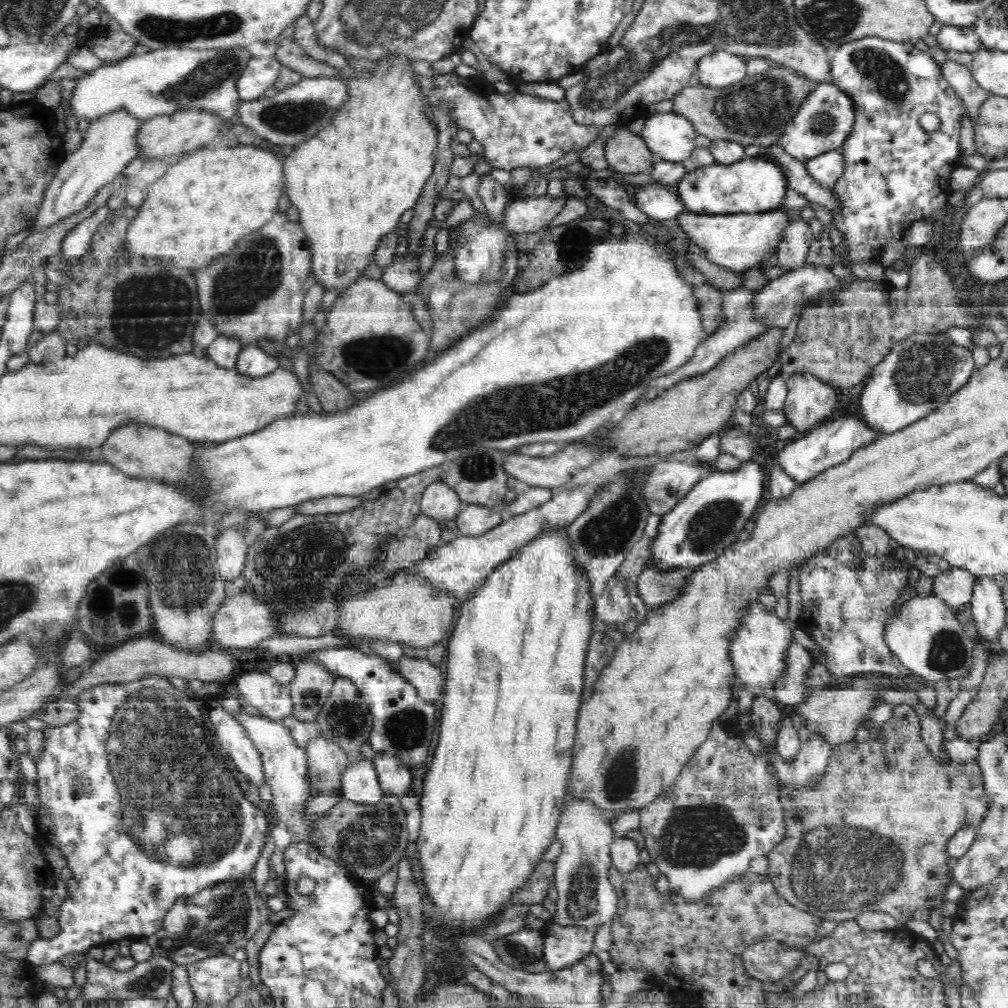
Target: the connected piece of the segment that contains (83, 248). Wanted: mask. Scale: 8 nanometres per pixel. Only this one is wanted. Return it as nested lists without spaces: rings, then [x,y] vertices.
[[[107,204],[98,208],[94,214],[88,216],[83,222],[76,224],[75,228],[66,233],[61,242],[62,258],[66,262],[76,262],[90,250],[90,240],[108,217],[109,210]]]

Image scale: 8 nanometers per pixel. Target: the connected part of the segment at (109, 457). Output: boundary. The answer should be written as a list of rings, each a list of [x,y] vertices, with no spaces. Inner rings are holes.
[[[126,422],[110,432],[110,436],[100,448],[100,453],[104,460],[116,466],[118,470],[125,471],[129,476],[162,479],[170,483],[187,483],[188,476],[191,476],[190,460],[194,458],[196,446],[198,443],[162,428]]]

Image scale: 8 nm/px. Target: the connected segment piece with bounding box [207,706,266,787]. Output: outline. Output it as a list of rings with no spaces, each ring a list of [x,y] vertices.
[[[221,706],[207,710],[220,743],[219,747],[230,755],[239,772],[245,774],[254,786],[265,784],[261,754],[249,737],[248,731],[234,715],[224,711]]]

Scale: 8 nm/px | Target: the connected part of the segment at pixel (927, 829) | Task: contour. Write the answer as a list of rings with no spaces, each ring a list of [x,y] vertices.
[[[908,704],[896,706],[892,711],[892,717],[883,725],[885,729],[882,729],[880,738],[868,739],[864,742],[851,740],[847,743],[833,745],[828,766],[816,789],[810,789],[808,792],[792,791],[782,785],[780,804],[785,810],[785,840],[768,854],[767,875],[774,883],[778,894],[786,902],[799,909],[810,911],[822,920],[834,920],[839,923],[855,919],[862,914],[862,911],[873,910],[888,913],[903,925],[909,918],[912,918],[915,910],[934,909],[943,902],[947,886],[952,881],[952,878],[948,877],[949,856],[946,853],[948,840],[963,826],[978,826],[987,813],[989,797],[985,793],[981,770],[976,760],[969,764],[958,764],[953,760],[949,764],[938,762],[937,755],[932,754],[920,739],[920,718],[915,709]]]

